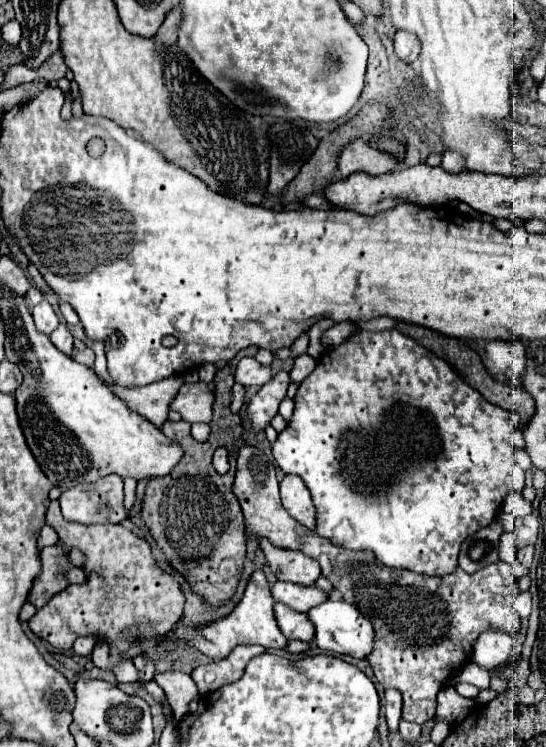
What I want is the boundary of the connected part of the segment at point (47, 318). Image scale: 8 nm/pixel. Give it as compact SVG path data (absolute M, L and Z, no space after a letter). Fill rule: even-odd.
M46 299L32 309L32 315L34 315L34 321L36 321L38 331L42 331L42 333L46 333L46 335L50 335L50 333L58 327L58 323L60 323L60 321L58 321L58 315L54 313L52 305L50 305Z

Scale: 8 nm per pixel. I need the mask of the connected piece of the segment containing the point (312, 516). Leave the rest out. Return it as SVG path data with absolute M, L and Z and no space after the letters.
M286 475L280 483L280 497L284 509L304 527L314 529L316 523L316 509L310 499L310 491L306 489L304 481L296 475Z

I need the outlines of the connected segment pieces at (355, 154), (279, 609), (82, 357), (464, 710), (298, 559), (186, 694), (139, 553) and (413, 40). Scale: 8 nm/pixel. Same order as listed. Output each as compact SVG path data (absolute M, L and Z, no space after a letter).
M356 139L354 143L348 143L338 159L338 169L340 169L340 177L346 179L350 173L356 171L366 171L370 175L382 175L388 171L398 169L398 159L390 153L378 151L374 147L370 147L368 143L364 143L362 139Z
M276 603L274 613L276 613L276 621L288 641L292 641L292 639L312 641L314 639L314 625L310 623L306 613L298 613L298 611L286 607L284 603Z
M86 347L84 351L74 351L70 357L72 357L74 361L78 361L78 363L88 365L88 367L92 367L92 365L94 365L94 351L92 351L90 347Z
M446 687L438 693L436 717L448 721L450 725L460 723L470 713L474 703L476 703L474 699L466 699L462 695L458 695L458 691L454 687Z
M266 539L260 541L262 551L268 559L270 569L278 577L278 581L290 581L298 585L314 585L316 579L320 577L320 567L314 559L304 555L302 551L288 551L288 549L278 549L270 545Z
M164 671L164 673L156 673L154 681L164 689L172 705L174 719L178 721L184 715L188 715L188 705L198 695L198 687L192 681L192 677L182 671Z
M50 501L48 513L46 513L46 523L56 529L60 541L68 549L78 547L86 555L84 571L86 571L88 583L86 585L68 585L64 591L54 595L46 603L46 607L42 607L28 621L28 627L34 635L48 641L56 649L70 649L74 645L76 637L94 636L112 643L112 639L116 639L120 635L120 629L146 629L148 627L154 633L164 635L178 623L178 617L182 615L182 607L184 607L184 595L180 591L180 585L174 581L172 575L168 575L156 567L156 563L152 559L150 545L144 539L136 537L132 531L128 531L120 525L70 523L62 517L58 501Z
M398 31L396 39L394 39L394 49L396 55L406 61L406 63L414 63L420 55L420 47L418 47L418 37L410 35L408 31Z

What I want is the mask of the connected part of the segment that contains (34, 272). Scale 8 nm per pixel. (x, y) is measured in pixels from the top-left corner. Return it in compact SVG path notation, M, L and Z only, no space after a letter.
M29 262L28 265L28 273L34 283L34 285L43 293L47 295L51 295L54 292L50 289L50 287L44 281L41 273L38 269L33 265L33 263Z

